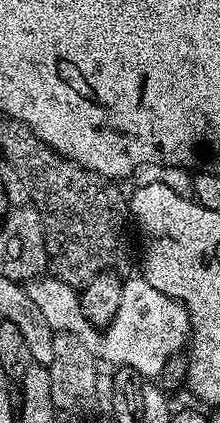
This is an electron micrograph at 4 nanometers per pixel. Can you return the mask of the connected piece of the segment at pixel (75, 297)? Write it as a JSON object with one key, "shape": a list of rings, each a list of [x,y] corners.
{"shape":[[[43,275],[27,282],[25,288],[29,298],[40,307],[54,332],[76,334],[99,362],[111,362],[114,367],[127,365],[136,370],[143,379],[154,379],[159,376],[164,363],[172,355],[187,348],[191,340],[190,316],[176,298],[165,297],[140,275],[129,277],[122,282],[122,309],[116,311],[112,323],[102,330],[91,325],[83,315],[77,288],[60,277]]]}

